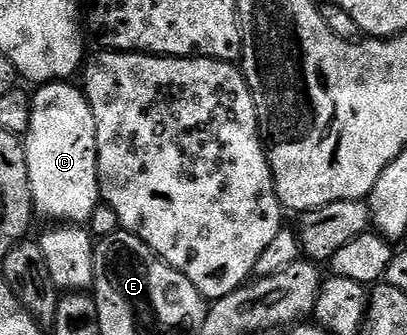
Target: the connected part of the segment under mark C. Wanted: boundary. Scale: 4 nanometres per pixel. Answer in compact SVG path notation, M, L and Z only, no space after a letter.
M67 80L49 82L38 87L31 99L31 119L27 125L27 132L22 139L23 151L25 152L25 164L29 172L29 188L31 189L31 200L36 215L48 218L51 224L87 224L93 216L93 212L101 203L99 197L99 169L97 168L97 128L93 124L93 112L87 103L87 96L78 85L70 86L72 83Z

